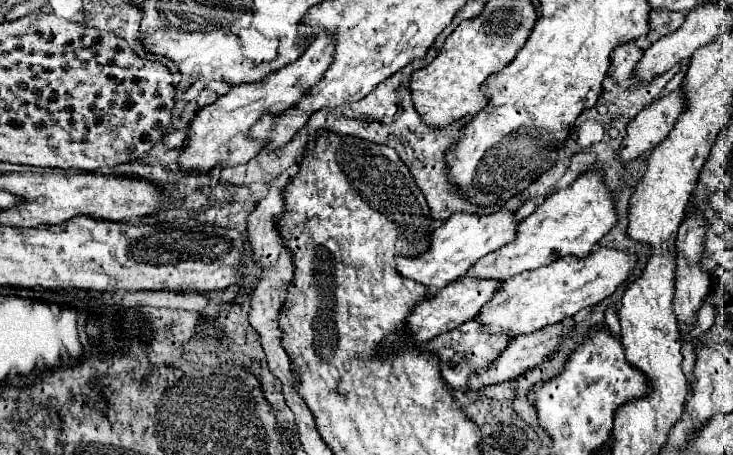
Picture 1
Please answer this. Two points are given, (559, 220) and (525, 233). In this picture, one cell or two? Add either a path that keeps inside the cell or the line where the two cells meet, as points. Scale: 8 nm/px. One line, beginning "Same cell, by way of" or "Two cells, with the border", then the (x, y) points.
Same cell, by way of (547, 232), (527, 232)

